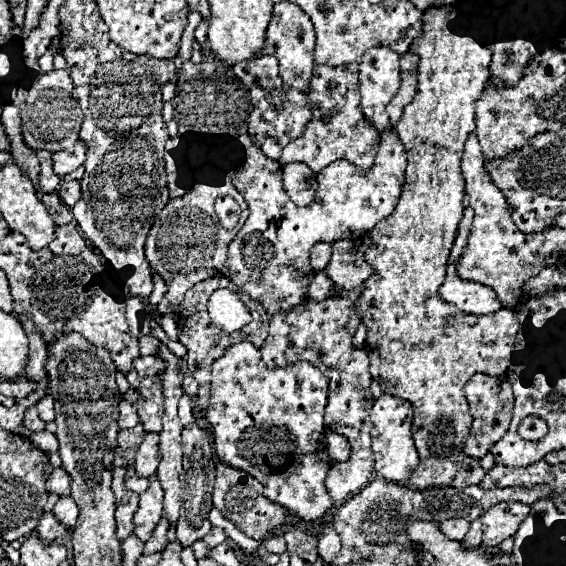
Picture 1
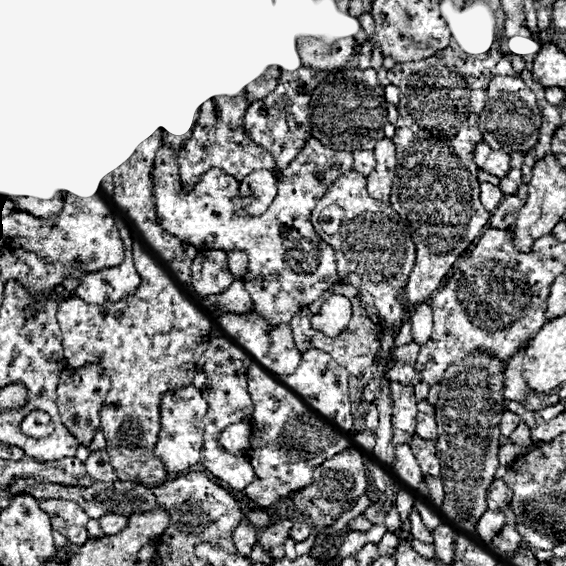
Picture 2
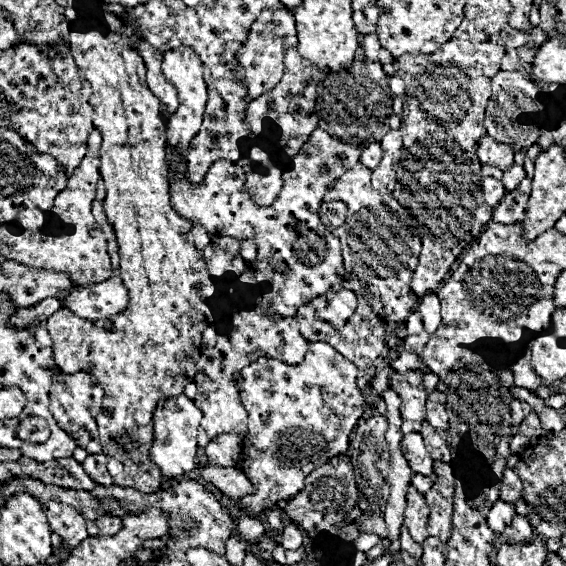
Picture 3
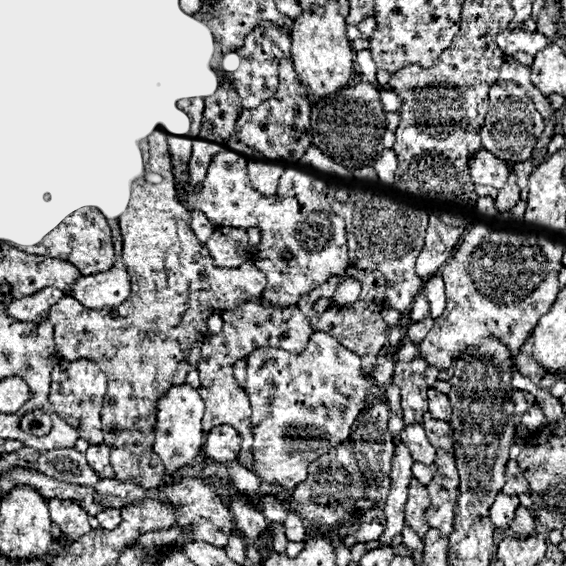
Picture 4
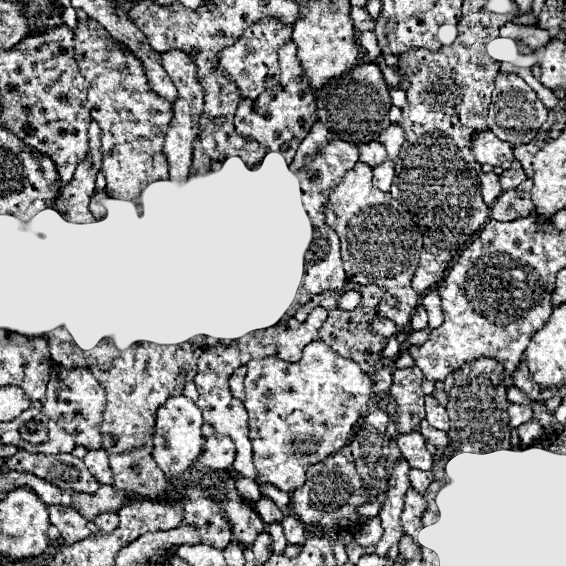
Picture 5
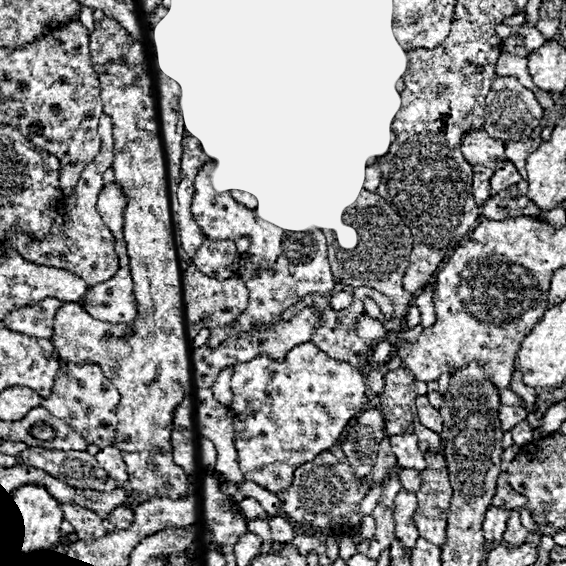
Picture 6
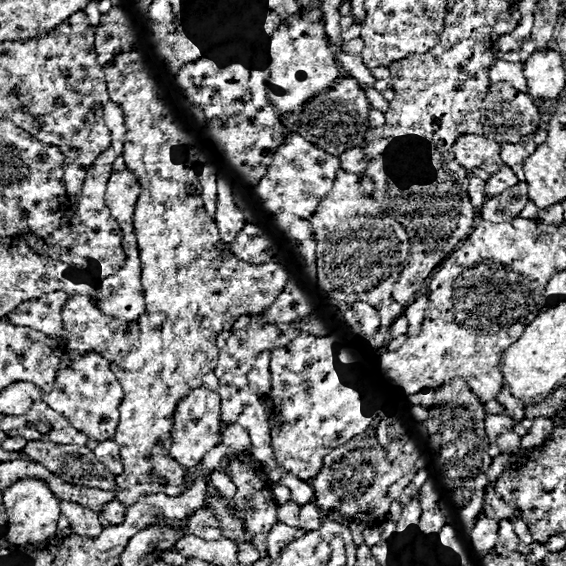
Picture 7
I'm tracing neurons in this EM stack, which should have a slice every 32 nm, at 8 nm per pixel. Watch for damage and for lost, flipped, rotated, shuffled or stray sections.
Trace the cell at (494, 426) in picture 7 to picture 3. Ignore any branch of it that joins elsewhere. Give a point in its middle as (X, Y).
(520, 410)

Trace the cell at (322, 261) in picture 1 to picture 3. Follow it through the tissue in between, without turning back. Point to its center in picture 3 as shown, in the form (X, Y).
(249, 249)

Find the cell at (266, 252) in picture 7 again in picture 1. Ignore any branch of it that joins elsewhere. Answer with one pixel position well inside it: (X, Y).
(320, 333)

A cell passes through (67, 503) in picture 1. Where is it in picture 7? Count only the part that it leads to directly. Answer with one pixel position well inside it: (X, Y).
(485, 533)

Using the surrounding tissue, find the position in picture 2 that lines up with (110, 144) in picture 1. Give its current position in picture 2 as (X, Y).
(451, 149)

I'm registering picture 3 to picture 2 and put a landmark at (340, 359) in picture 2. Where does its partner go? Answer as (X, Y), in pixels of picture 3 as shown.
(346, 352)

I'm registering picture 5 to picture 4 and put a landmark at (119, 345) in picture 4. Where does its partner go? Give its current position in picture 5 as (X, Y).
(116, 357)

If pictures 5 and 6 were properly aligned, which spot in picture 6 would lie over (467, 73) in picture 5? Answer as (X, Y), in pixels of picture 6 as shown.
(461, 74)

